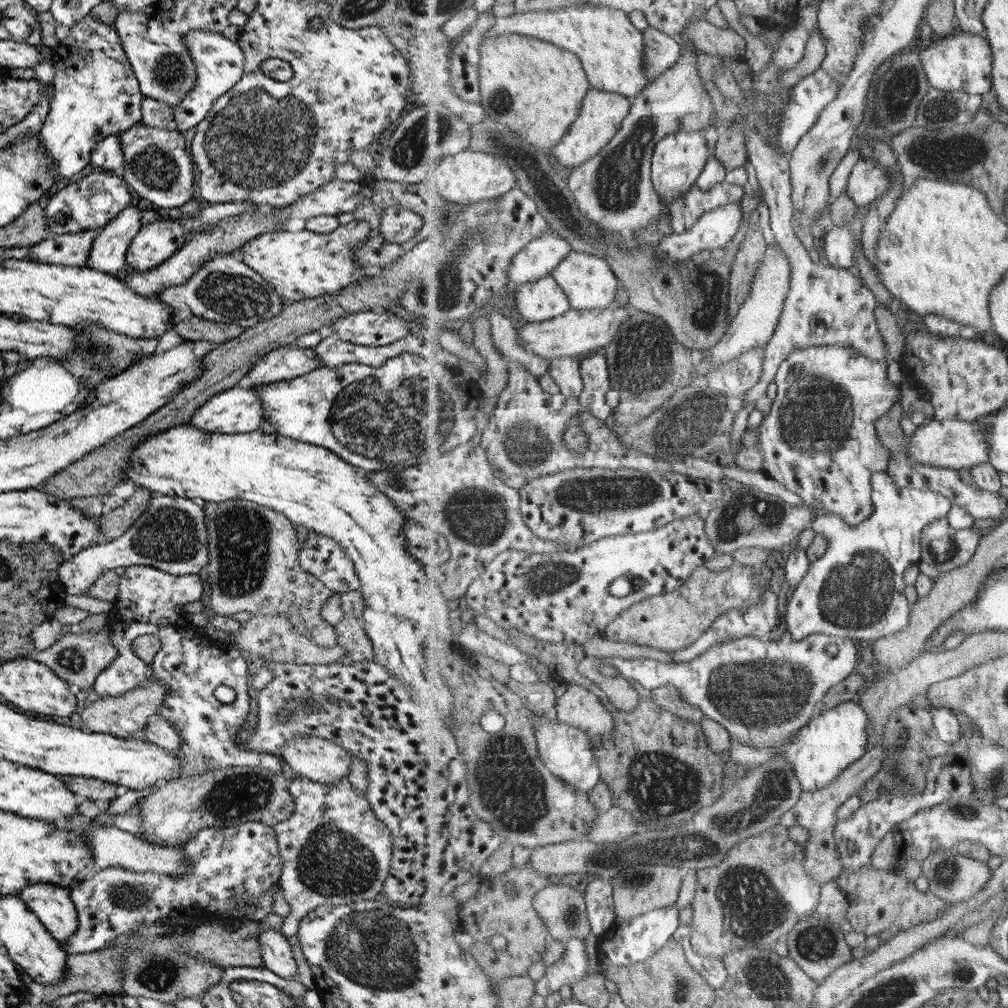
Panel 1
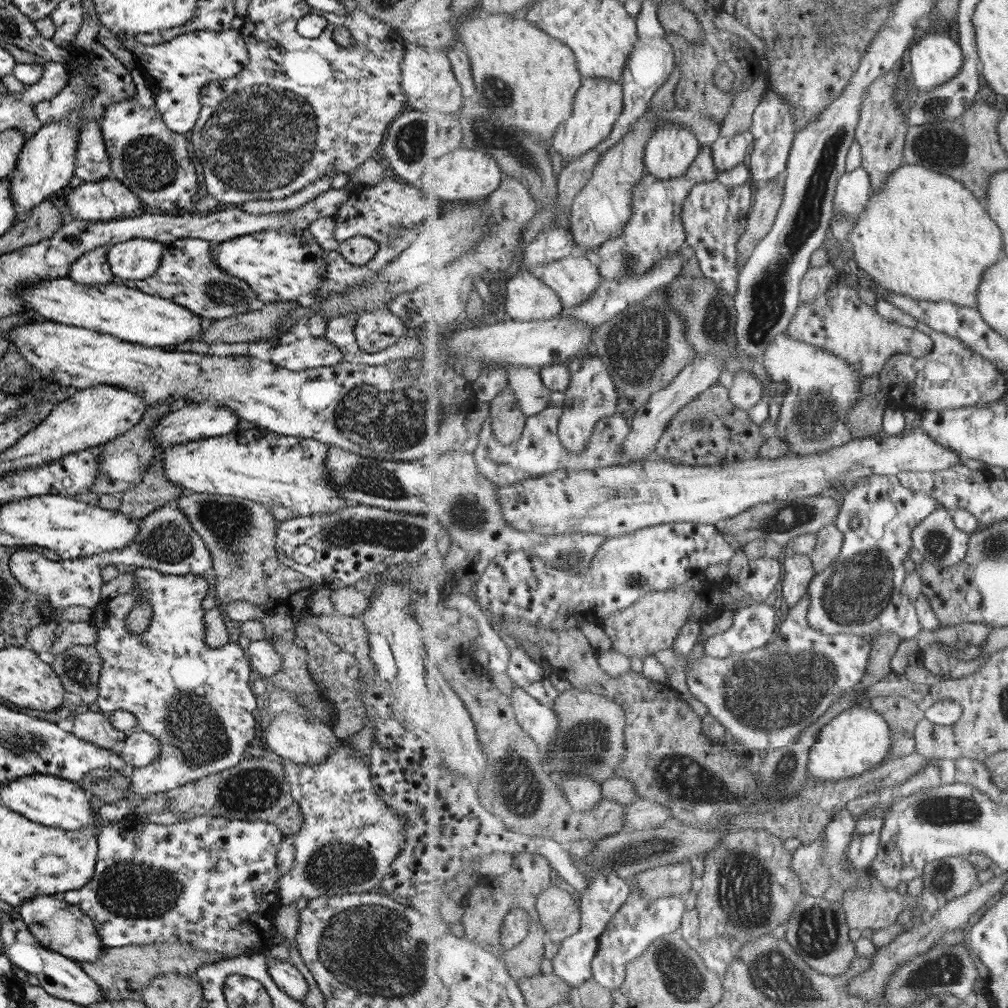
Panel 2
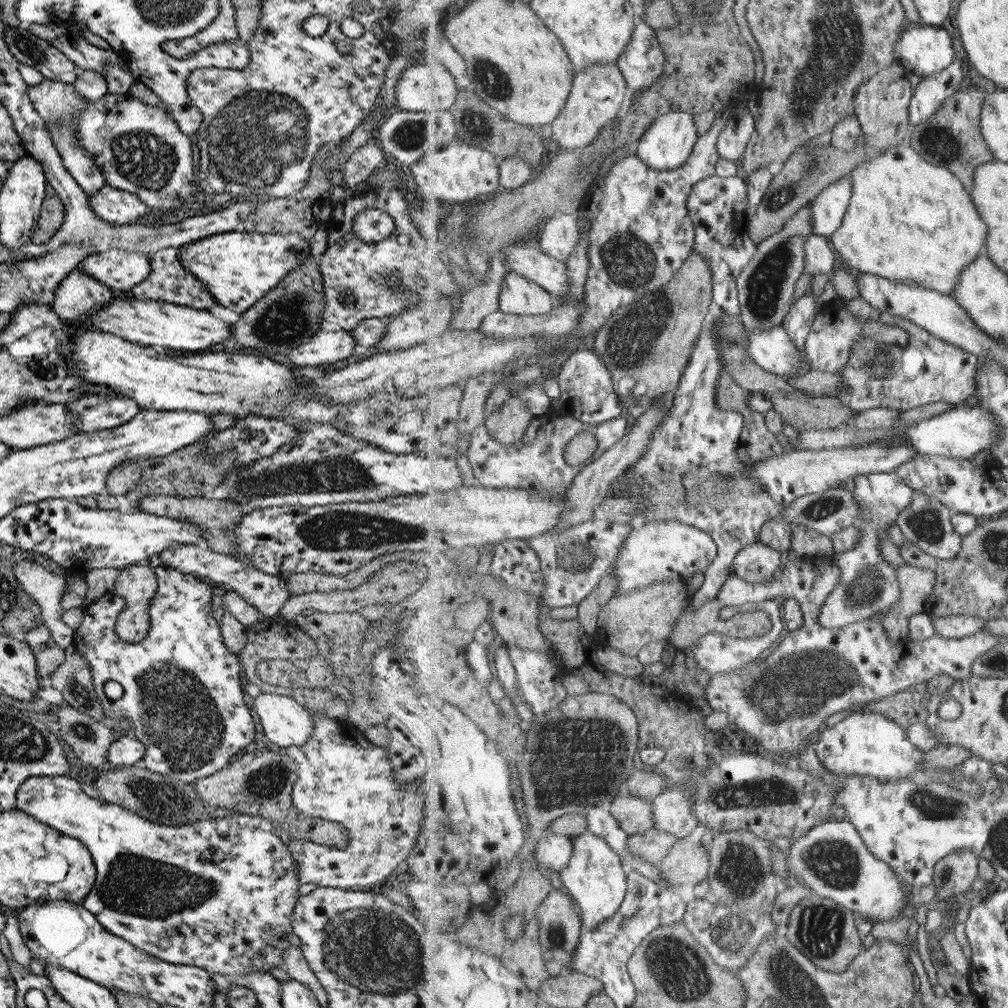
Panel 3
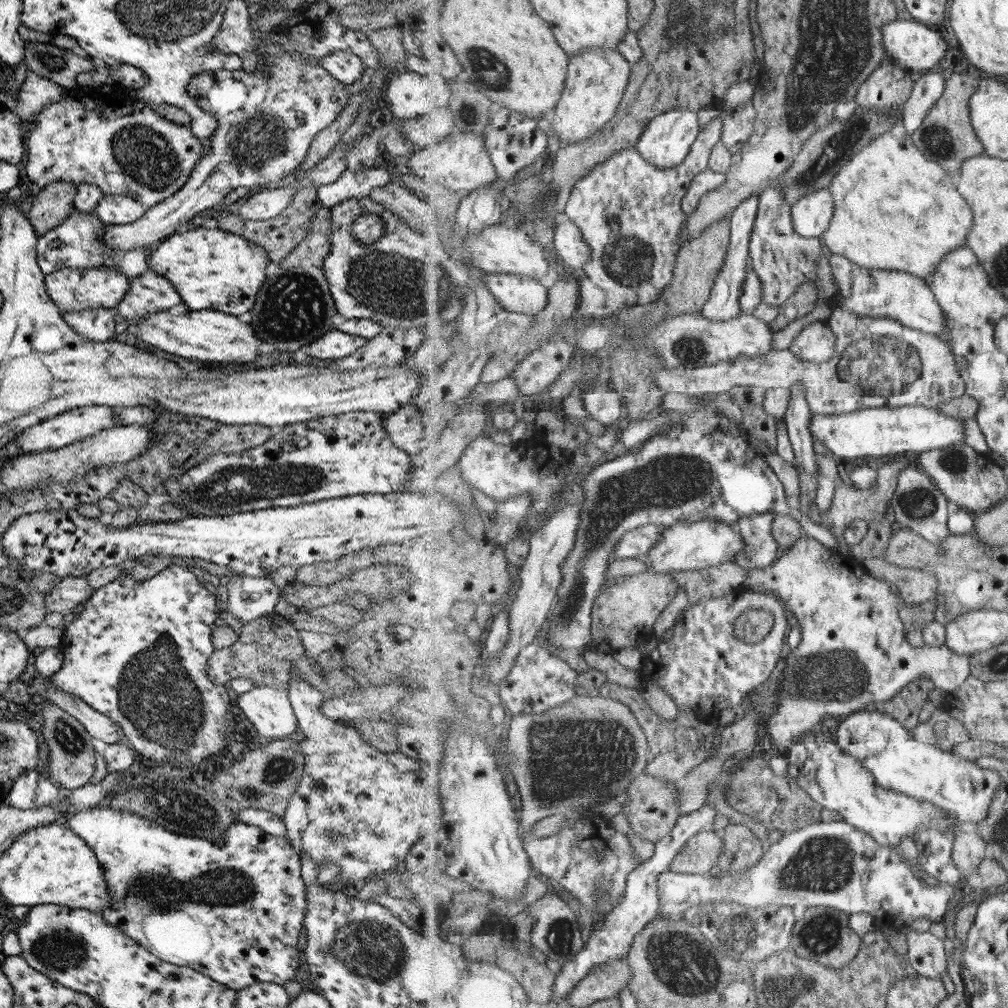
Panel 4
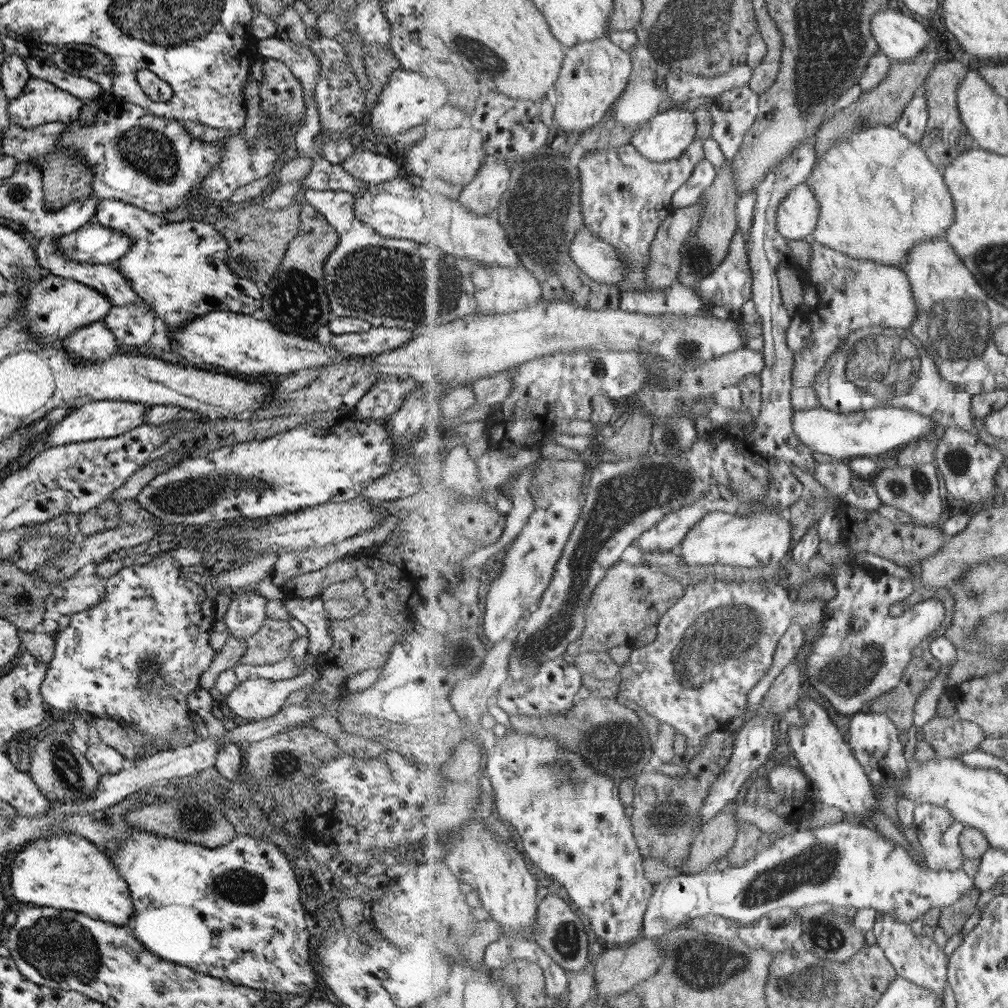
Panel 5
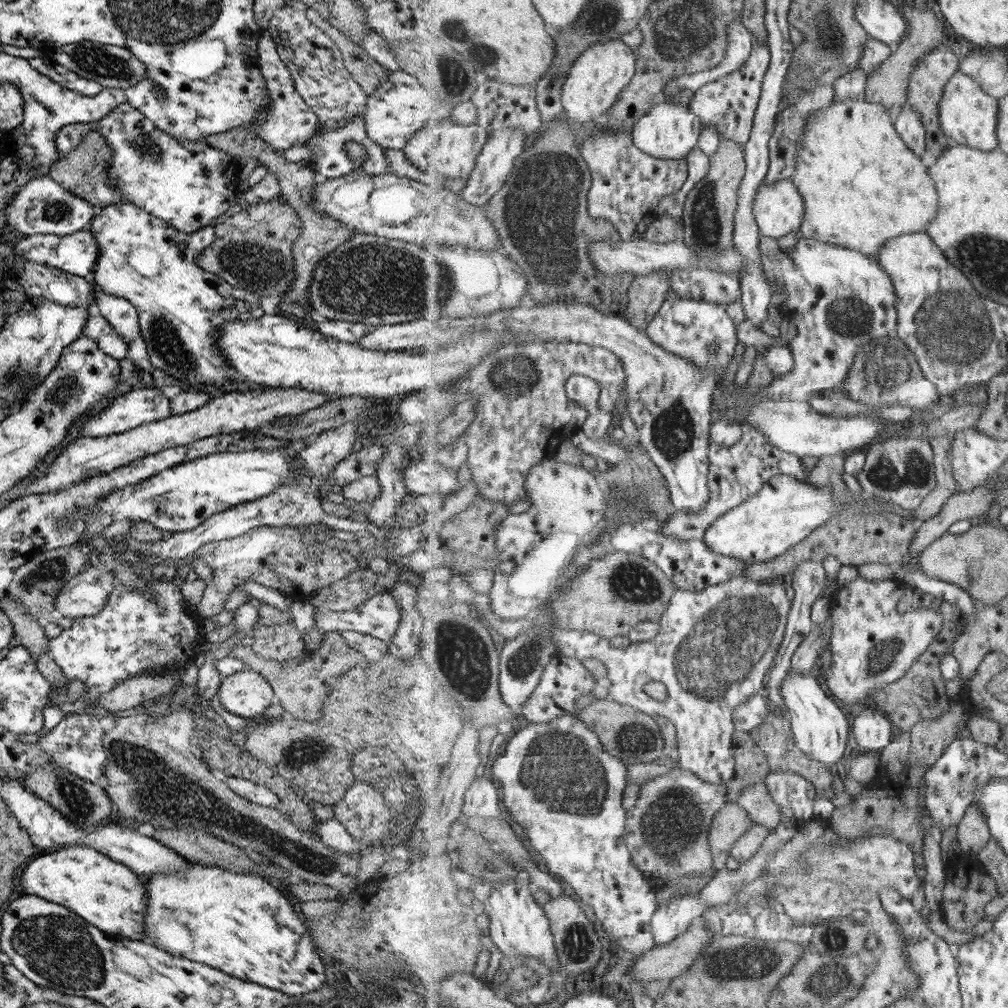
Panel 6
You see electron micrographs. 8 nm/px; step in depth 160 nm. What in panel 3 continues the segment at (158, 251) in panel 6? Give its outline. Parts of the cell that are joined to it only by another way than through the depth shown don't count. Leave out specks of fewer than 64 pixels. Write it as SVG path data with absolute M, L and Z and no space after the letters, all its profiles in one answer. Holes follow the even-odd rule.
M105 184L95 195L87 196L87 204L97 218L113 225L134 224L148 209L133 194ZM237 228L183 245L176 258L201 283L201 287L218 306L241 315L271 288L275 288L279 279L293 270L305 255L309 255L309 243L297 233L263 235Z

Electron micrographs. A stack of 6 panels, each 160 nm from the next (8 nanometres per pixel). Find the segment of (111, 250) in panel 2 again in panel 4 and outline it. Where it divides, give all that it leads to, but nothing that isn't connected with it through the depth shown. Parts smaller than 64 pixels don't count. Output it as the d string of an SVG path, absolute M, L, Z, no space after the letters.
M60 268L44 275L43 284L47 297L60 312L72 310L111 309L123 298L125 290L129 288L129 280L120 272L111 268Z

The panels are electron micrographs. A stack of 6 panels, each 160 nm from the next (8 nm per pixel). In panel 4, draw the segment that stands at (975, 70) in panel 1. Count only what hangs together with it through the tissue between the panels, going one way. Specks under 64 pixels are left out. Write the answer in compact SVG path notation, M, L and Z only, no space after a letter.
M897 19L883 28L884 47L894 64L910 73L936 71L947 54L947 42L935 28L917 20Z

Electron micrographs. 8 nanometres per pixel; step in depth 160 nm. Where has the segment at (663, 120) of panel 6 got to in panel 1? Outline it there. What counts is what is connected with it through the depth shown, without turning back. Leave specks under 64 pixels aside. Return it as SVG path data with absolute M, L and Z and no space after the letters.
M703 131L671 133L655 145L652 157L652 180L656 192L665 205L670 205L677 198L687 196L693 190L709 160L711 160L711 154L709 154L709 146Z

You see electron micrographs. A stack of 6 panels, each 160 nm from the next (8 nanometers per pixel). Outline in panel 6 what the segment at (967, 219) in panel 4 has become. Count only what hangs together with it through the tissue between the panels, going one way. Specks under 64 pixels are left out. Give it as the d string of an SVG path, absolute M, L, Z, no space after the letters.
M865 94L853 97L847 100L837 100L834 98L830 107L815 111L806 122L806 131L798 140L799 153L797 153L797 170L793 174L792 181L795 187L799 189L799 193L803 194L807 212L805 212L805 220L803 220L803 228L800 237L805 239L817 239L826 243L831 243L840 247L849 247L859 252L865 253L867 256L877 258L878 252L882 246L891 238L899 238L907 234L917 234L917 232L926 232L927 226L931 226L933 218L939 214L939 192L935 187L935 181L929 175L929 168L921 157L913 153L905 144L905 141L899 136L895 123L891 122L889 112L884 104L868 101Z

